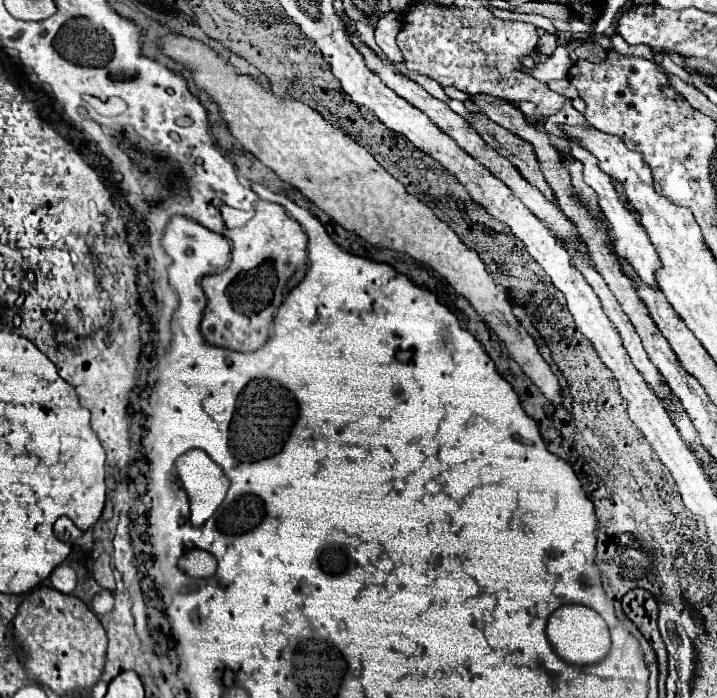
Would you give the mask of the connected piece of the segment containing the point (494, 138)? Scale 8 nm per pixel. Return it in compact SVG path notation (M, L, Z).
M471 111L471 117L467 121L471 121L471 127L483 137L483 141L491 149L495 149L499 155L503 155L505 159L509 159L517 167L517 171L533 187L537 187L539 191L543 191L545 199L549 199L551 203L555 201L555 195L553 195L551 187L547 185L547 181L543 179L543 175L539 171L539 161L537 161L537 157L533 153L533 147L529 143L525 143L523 139L519 139L511 131L505 131L497 123L489 121L479 111Z

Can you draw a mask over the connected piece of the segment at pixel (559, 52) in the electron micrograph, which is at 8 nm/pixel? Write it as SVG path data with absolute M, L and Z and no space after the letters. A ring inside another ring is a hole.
M573 41L567 47L557 47L546 62L539 63L534 68L522 67L521 70L543 83L548 83L552 79L567 78L569 69L573 65L569 51L573 51L581 43L585 43L585 41Z

